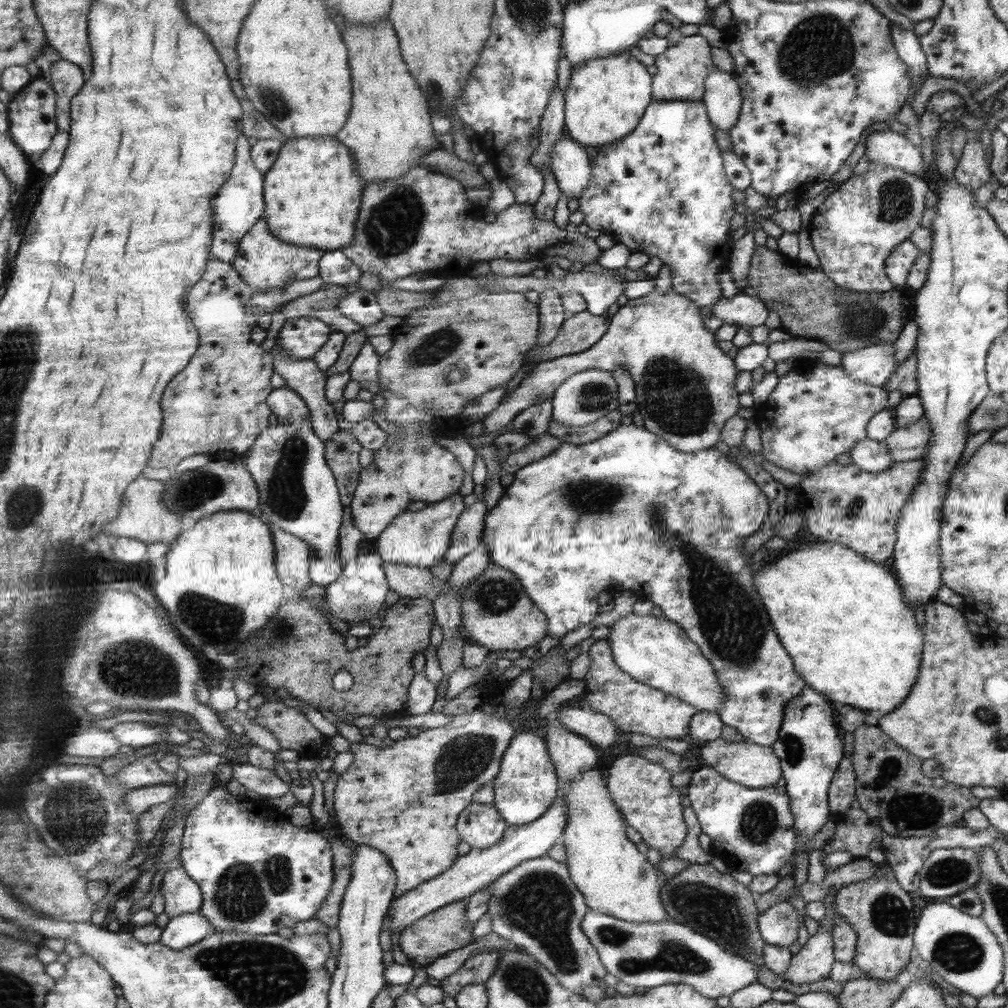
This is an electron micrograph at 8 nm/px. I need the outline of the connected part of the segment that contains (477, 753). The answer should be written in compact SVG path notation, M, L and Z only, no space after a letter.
M475 709L467 713L455 715L454 719L437 729L425 729L415 736L403 737L397 740L391 746L382 748L374 747L366 743L350 743L348 750L353 754L353 762L347 770L337 776L335 787L333 788L333 810L336 812L336 825L339 828L340 836L348 839L356 845L369 846L375 850L379 850L383 856L387 857L390 865L394 868L397 883L394 888L394 898L401 896L404 892L418 887L420 883L425 883L427 880L435 879L443 872L449 870L458 859L457 846L460 842L458 839L458 832L455 828L458 823L458 817L466 810L473 800L474 792L478 790L482 784L491 783L500 770L502 764L502 756L506 752L507 747L510 746L510 740L514 738L515 726L509 721L505 721L501 715L486 714L482 710Z

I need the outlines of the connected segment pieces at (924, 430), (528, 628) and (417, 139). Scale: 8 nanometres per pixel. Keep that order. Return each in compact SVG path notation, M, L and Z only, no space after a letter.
M927 417L918 418L912 425L895 427L883 443L889 449L889 456L895 463L923 459L932 428Z
M490 564L460 591L461 636L466 642L492 650L518 650L535 646L547 634L547 617L525 595L518 580L504 568Z
M389 22L377 26L355 26L343 32L343 44L347 44L347 54L351 54L347 57L351 62L351 108L346 125L334 135L335 140L349 148L356 172L365 184L398 178L418 166L426 154L441 147L432 133L426 100L399 56L399 44Z

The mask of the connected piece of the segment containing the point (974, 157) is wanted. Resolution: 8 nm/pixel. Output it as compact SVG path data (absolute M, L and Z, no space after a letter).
M977 135L977 140L973 140L971 143L967 143L962 147L960 156L957 158L956 162L956 167L954 168L954 179L964 186L964 188L968 188L969 190L975 190L976 188L979 188L979 186L983 186L985 182L988 182L989 179L992 177L991 172L989 170L989 160L987 160L983 156L983 145L981 144L981 141L978 140L978 135Z

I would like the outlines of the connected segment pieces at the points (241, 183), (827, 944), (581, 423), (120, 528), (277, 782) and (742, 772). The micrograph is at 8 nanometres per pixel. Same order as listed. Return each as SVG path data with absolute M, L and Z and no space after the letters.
M244 134L238 140L238 159L231 178L214 196L214 243L212 258L232 263L239 254L243 238L249 234L251 227L262 216L265 210L265 198L262 196L262 173L255 168L251 160L251 144Z
M819 925L815 934L791 957L789 966L779 976L787 983L804 985L828 978L831 965L834 963L833 940L831 934Z
M583 370L566 378L553 392L550 400L552 415L550 418L560 424L571 428L584 427L605 416L618 407L617 386L609 371Z
M142 476L134 480L127 487L119 514L105 525L105 534L111 534L116 538L132 538L147 544L166 542L173 545L178 541L183 532L183 524L180 516L169 512L166 504L162 503L165 488L161 482L165 481L150 480Z
M241 761L234 767L231 780L237 780L245 789L256 792L265 800L279 799L288 791L288 786L271 771L257 768L249 761Z
M721 737L706 742L700 750L702 766L715 769L715 772L726 777L727 780L746 785L747 788L765 788L775 786L781 778L778 757L771 752L769 746L759 746L747 740L739 743L723 740Z

